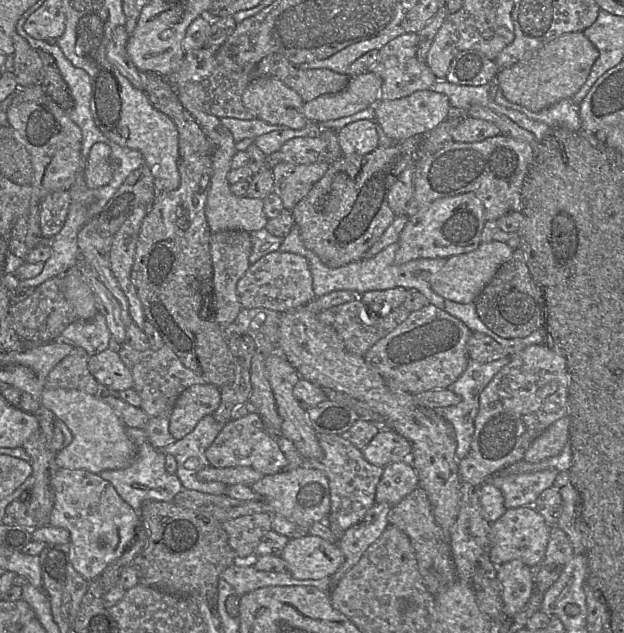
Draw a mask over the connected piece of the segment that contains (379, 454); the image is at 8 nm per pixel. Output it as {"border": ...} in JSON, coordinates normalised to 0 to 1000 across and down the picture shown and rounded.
{"border":[[[611,676],[595,698],[579,711],[585,725],[603,736],[655,727],[659,700],[644,687],[622,676]]]}

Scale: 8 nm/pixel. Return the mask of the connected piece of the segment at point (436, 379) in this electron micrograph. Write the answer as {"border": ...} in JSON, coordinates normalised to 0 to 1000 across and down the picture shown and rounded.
{"border":[[[686,480],[655,499],[622,529],[603,540],[585,559],[588,575],[625,610],[668,622],[716,615],[748,581],[748,542],[756,523],[713,490]]]}

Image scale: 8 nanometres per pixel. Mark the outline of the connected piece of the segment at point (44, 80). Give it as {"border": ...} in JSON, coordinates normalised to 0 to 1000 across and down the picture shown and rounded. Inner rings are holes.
{"border":[[[18,51],[11,57],[21,65],[22,84],[13,90],[14,109],[6,111],[21,114],[32,139],[66,136],[99,172],[112,174],[119,167],[119,158],[87,92],[51,76],[27,51]]]}

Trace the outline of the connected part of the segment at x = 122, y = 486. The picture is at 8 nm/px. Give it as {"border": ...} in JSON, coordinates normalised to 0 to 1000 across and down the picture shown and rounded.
{"border":[[[202,675],[202,686],[213,698],[218,711],[215,730],[191,742],[167,742],[159,752],[176,761],[192,785],[218,809],[224,809],[232,791],[277,793],[279,785],[290,777],[292,768],[280,749],[271,749],[264,739],[264,717],[242,703],[231,678]]]}

